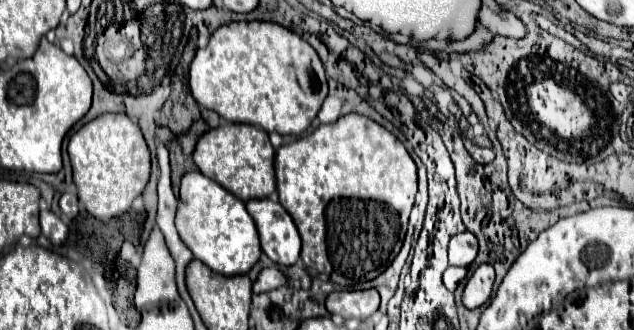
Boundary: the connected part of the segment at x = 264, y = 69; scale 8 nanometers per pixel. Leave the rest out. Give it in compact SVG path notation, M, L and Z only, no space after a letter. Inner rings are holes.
M240 21L218 27L204 49L198 49L190 63L190 91L194 99L216 111L222 119L232 123L252 123L264 131L276 131L280 135L298 135L306 131L312 119L318 115L322 101L328 95L326 73L318 53L296 33L284 29L278 23L264 21Z

